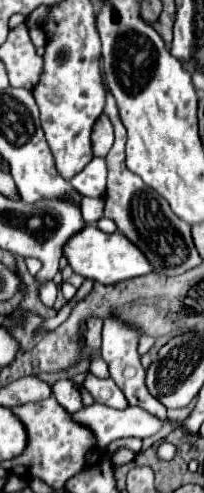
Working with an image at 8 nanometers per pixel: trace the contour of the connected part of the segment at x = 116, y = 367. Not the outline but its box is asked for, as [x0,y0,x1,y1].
[101,316,167,420]

